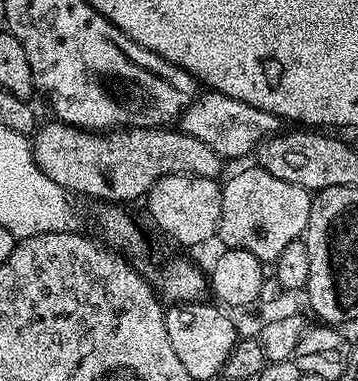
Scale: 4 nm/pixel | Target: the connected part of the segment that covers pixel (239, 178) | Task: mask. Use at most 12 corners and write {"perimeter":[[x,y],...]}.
{"perimeter":[[262,167],[222,184],[218,240],[275,262],[313,193]]}

